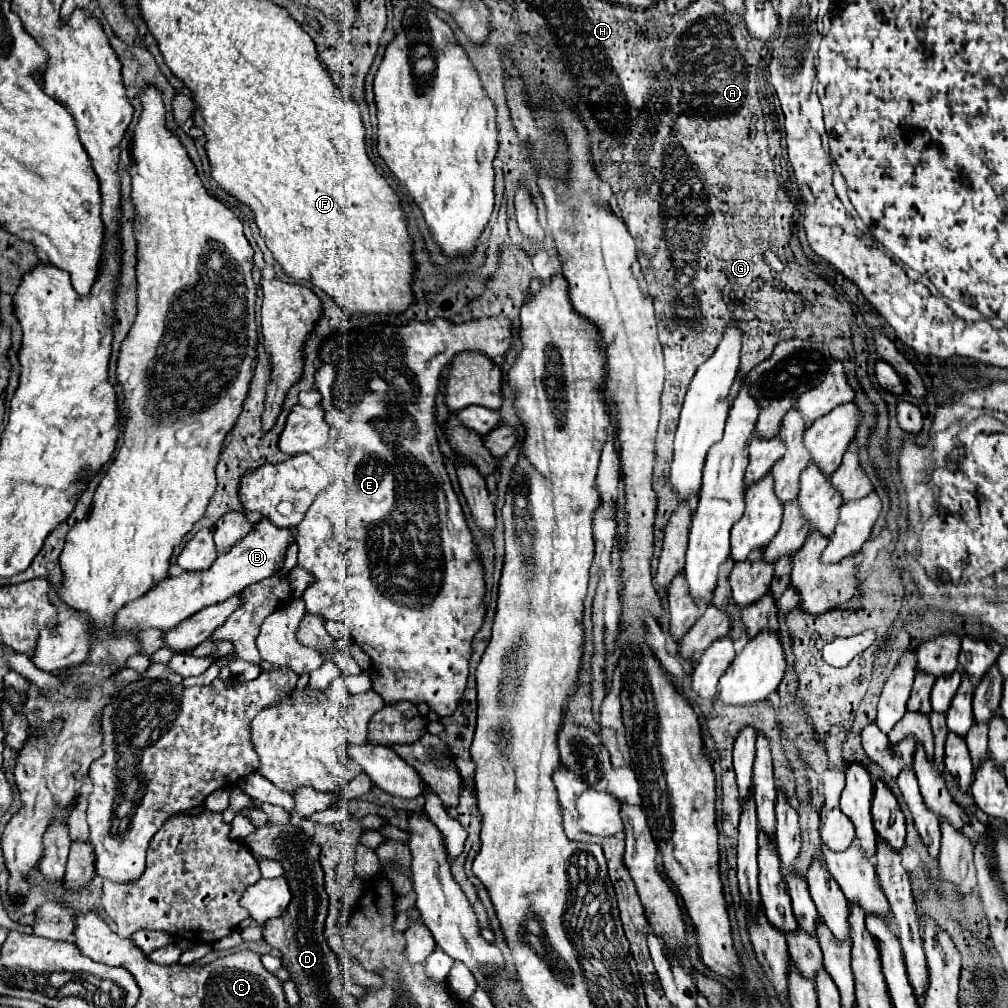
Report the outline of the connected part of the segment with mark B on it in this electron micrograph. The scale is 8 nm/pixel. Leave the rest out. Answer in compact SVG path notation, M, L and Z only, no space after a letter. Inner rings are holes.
M261 518L259 522L255 522L253 532L243 536L239 542L235 542L235 546L231 546L225 554L219 554L209 570L183 572L181 576L167 578L159 586L155 586L149 594L123 606L123 610L119 610L119 614L117 614L115 628L119 628L119 630L157 628L157 630L167 632L167 630L179 626L189 616L193 616L195 612L199 612L211 604L223 602L223 600L239 594L249 584L265 580L271 574L275 574L277 570L281 570L285 554L287 554L287 546L293 542L295 542L293 528L277 528L267 518Z

